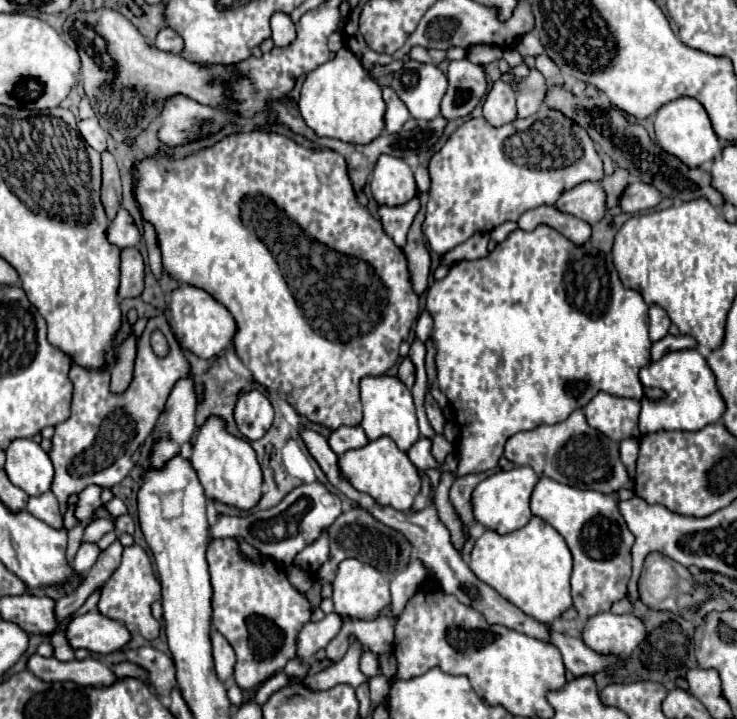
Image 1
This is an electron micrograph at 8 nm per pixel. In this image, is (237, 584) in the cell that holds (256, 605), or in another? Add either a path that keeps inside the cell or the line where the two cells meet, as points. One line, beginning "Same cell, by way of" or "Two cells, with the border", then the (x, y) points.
Same cell, by way of (250, 589)

